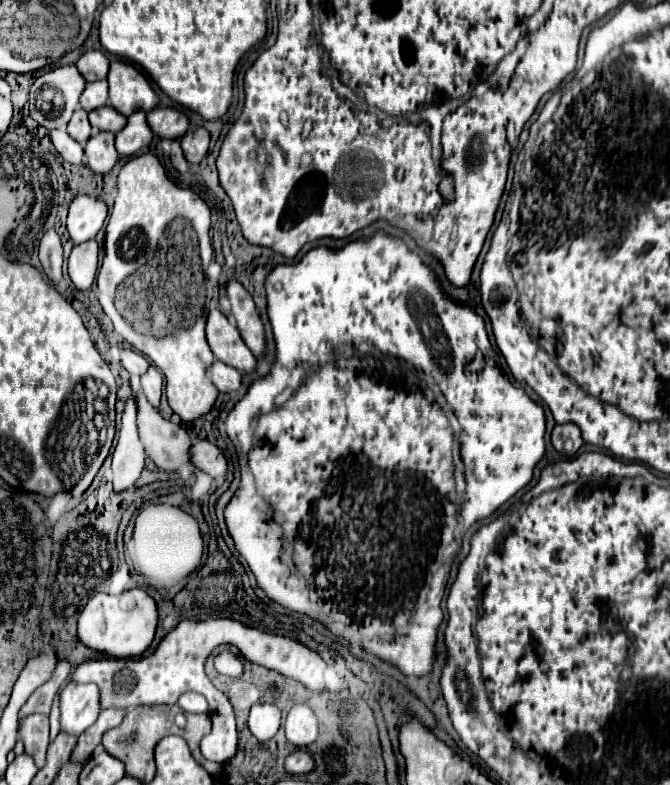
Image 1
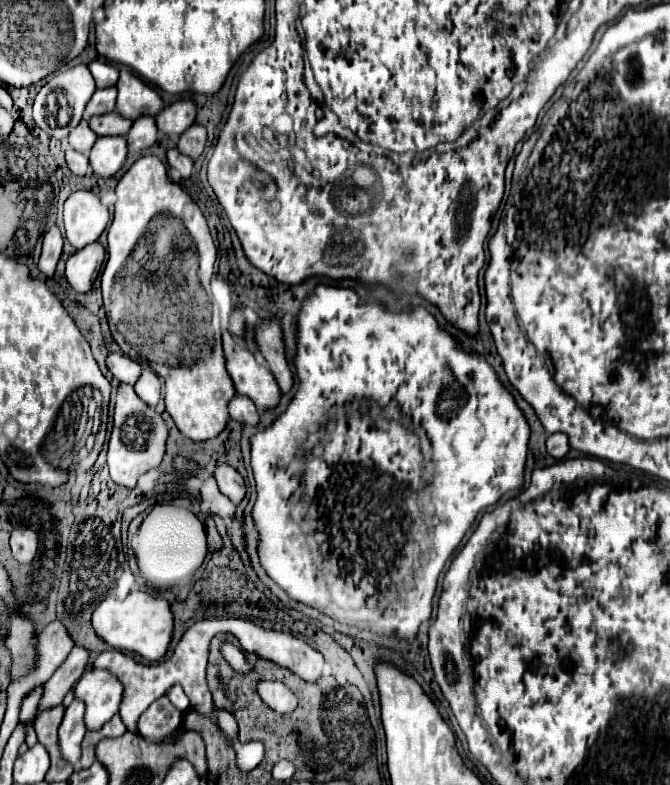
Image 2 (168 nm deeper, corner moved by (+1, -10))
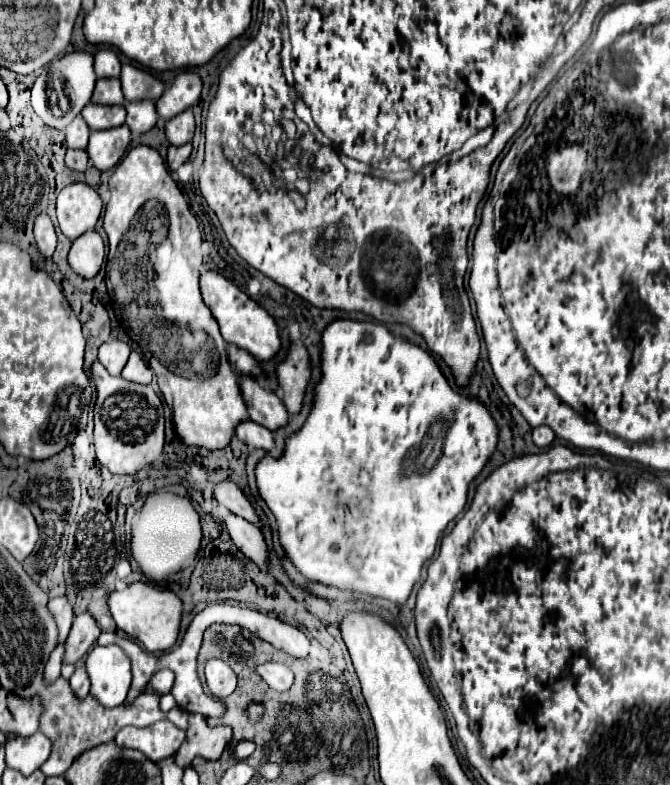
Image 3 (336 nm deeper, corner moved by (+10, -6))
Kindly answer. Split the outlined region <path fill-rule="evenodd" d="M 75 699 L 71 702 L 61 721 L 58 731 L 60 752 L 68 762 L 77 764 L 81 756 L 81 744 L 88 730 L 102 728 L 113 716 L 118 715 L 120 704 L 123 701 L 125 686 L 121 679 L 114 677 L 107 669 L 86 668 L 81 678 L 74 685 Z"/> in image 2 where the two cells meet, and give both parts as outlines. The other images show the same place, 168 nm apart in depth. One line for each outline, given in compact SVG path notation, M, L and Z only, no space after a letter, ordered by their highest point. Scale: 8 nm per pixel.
M86 668L74 685L75 699L86 704L85 724L88 730L102 728L118 715L125 686L107 669Z
M73 699L61 721L58 731L60 752L68 762L77 764L81 756L81 744L88 731L85 724L86 704L79 699Z

